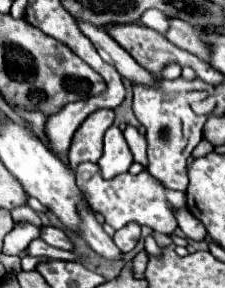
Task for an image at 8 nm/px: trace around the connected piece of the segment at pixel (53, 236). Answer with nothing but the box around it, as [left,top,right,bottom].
[41,226,73,250]

